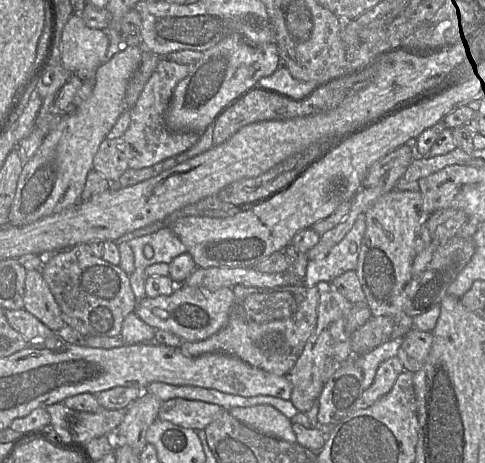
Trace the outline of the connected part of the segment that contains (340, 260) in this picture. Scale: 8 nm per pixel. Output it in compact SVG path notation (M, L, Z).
M360 214L350 231L327 256L308 262L302 285L314 287L322 281L331 282L347 271L356 271L365 231L365 214Z

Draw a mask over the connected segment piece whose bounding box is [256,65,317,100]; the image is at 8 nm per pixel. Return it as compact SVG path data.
M281 66L268 77L261 78L257 86L260 89L275 92L293 100L303 100L309 96L317 84L294 79L289 71Z

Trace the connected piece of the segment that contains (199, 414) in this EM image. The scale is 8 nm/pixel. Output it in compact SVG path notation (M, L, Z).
M173 398L162 403L157 419L188 429L204 430L222 410L213 403Z

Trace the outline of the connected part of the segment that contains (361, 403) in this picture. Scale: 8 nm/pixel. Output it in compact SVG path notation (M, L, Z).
M398 356L384 361L379 366L372 385L364 390L362 396L355 404L355 411L371 406L382 396L388 394L403 371L404 367Z

